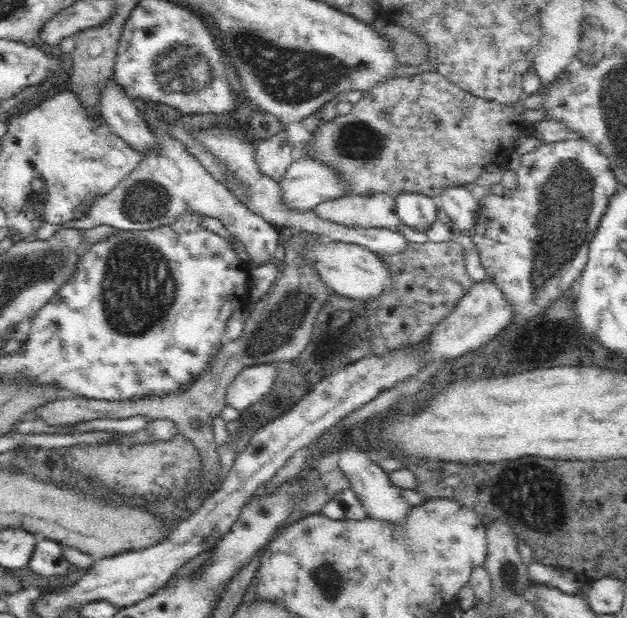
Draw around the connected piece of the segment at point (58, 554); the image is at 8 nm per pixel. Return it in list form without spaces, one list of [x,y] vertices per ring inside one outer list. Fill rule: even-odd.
[[[38,537],[33,545],[31,557],[27,561],[27,568],[41,577],[50,577],[63,575],[69,569],[67,563],[69,560],[65,560],[63,557],[58,541]]]

